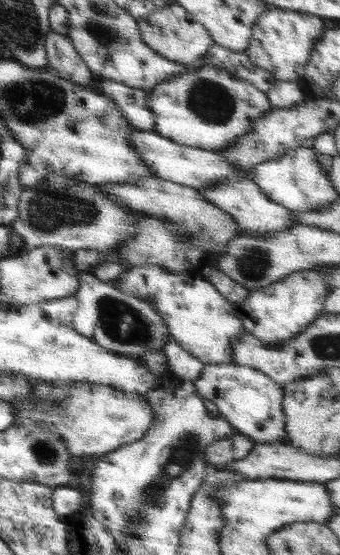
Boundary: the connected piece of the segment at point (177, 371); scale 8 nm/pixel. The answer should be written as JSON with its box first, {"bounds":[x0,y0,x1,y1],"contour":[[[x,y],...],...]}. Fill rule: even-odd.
{"bounds":[162,335,205,383],"contour":[[[171,335],[167,338],[162,352],[166,356],[166,362],[171,373],[180,379],[187,380],[187,382],[194,383],[201,376],[203,368],[205,368],[204,362],[183,350]]]}

